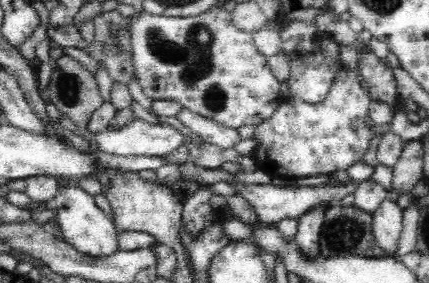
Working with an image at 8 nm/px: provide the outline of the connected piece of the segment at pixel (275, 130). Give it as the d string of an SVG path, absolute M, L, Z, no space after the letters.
M343 69L343 71L335 78L334 84L331 87L330 94L328 98L319 104L312 105L309 103L304 103L300 101L292 101L292 98L284 99L280 105L276 108L276 111L264 121L261 121L258 125L254 126L254 143L256 143L256 149L254 149L253 158L254 163L257 165L257 169L268 173L268 175L278 178L287 177L312 177L315 175L322 175L322 173L330 173L336 170L346 170L356 161L360 161L368 149L369 143L377 134L374 131L368 131L366 124L364 123L364 116L366 112L369 111L370 97L367 92L365 92L361 87L361 83L357 79L357 74L349 69Z

